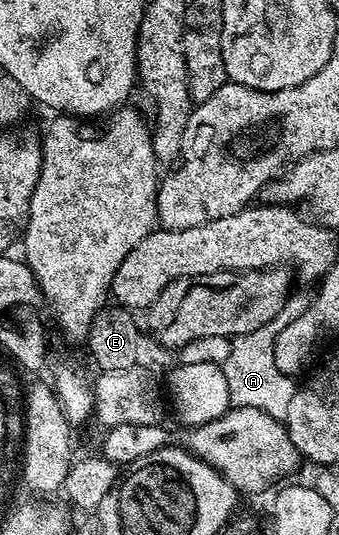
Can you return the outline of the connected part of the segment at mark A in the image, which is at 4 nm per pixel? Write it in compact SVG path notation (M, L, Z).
M293 291L288 294L282 311L278 311L278 315L270 319L270 323L262 323L258 331L250 331L241 337L231 338L230 355L226 355L222 366L229 387L230 406L254 407L271 417L287 418L290 399L294 399L298 385L293 378L282 375L282 371L278 371L278 363L274 363L274 343L282 330L290 327L290 323L294 323L294 319L298 319L298 315L302 315L306 307L312 305L312 299L311 292Z

